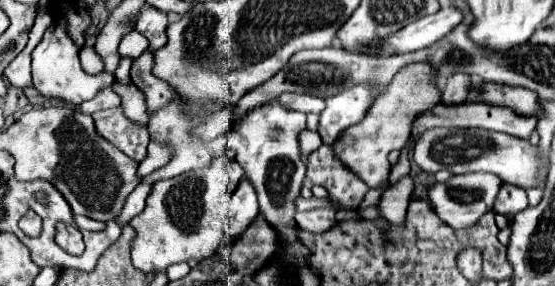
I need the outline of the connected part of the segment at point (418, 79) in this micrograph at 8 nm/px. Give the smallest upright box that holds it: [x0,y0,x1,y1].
[333,62,441,188]

